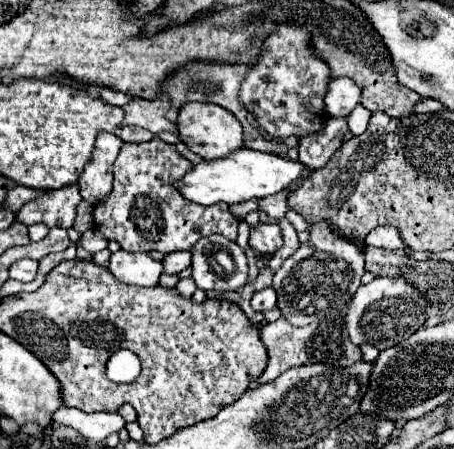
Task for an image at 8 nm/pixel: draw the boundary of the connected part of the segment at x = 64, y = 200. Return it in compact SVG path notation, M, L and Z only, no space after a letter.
M69 185L65 189L47 191L45 195L29 201L17 213L17 221L25 225L45 223L47 227L63 227L69 229L75 221L75 207L79 205L81 195L77 185Z

